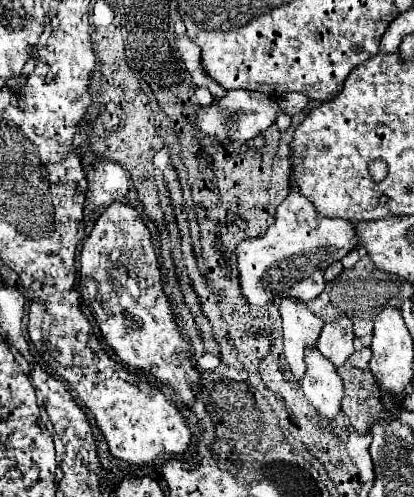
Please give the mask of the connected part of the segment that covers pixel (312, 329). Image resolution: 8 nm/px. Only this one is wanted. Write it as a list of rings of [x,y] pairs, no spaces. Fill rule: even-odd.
[[[283,297],[279,301],[279,313],[283,319],[283,339],[285,339],[285,357],[297,379],[305,373],[305,347],[315,345],[319,339],[323,321],[311,313],[303,301]]]

